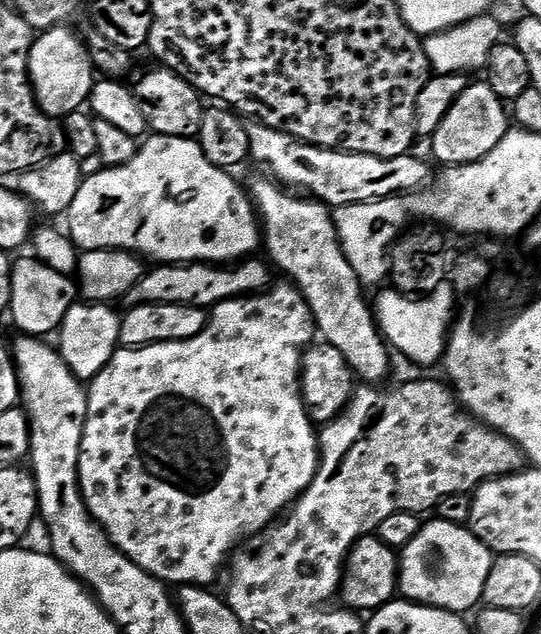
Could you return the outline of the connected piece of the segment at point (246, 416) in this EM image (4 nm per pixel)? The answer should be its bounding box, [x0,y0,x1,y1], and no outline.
[76,281,320,588]

